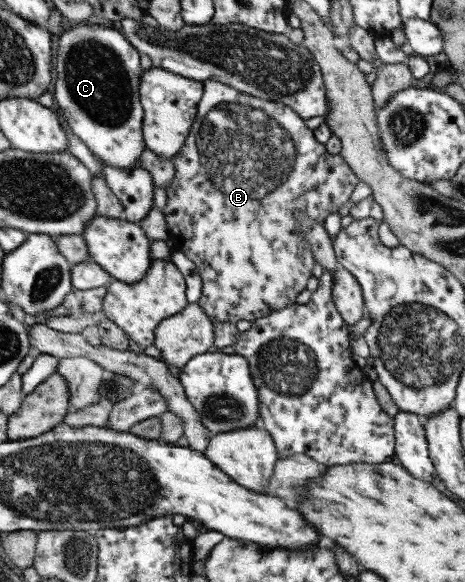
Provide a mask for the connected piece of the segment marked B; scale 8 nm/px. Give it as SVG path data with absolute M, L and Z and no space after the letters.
M204 80L202 84L202 96L197 104L195 118L184 139L181 150L171 159L174 165L174 178L164 189L166 202L164 204L164 222L168 229L168 240L170 240L170 252L179 250L183 252L196 267L201 278L201 296L194 303L200 308L211 323L229 322L234 325L238 320L252 322L256 318L265 317L268 313L284 308L294 303L294 298L301 290L306 288L306 282L310 278L314 259L310 244L304 239L302 231L298 231L300 225L294 217L294 212L302 212L309 216L314 222L324 222L324 218L332 212L338 212L338 208L349 200L356 183L359 181L350 170L348 164L339 155L330 155L325 152L325 147L314 138L312 129L304 125L304 119L300 118L289 106L281 102L267 101L256 98L249 94L238 92L236 89L222 84L216 80Z

